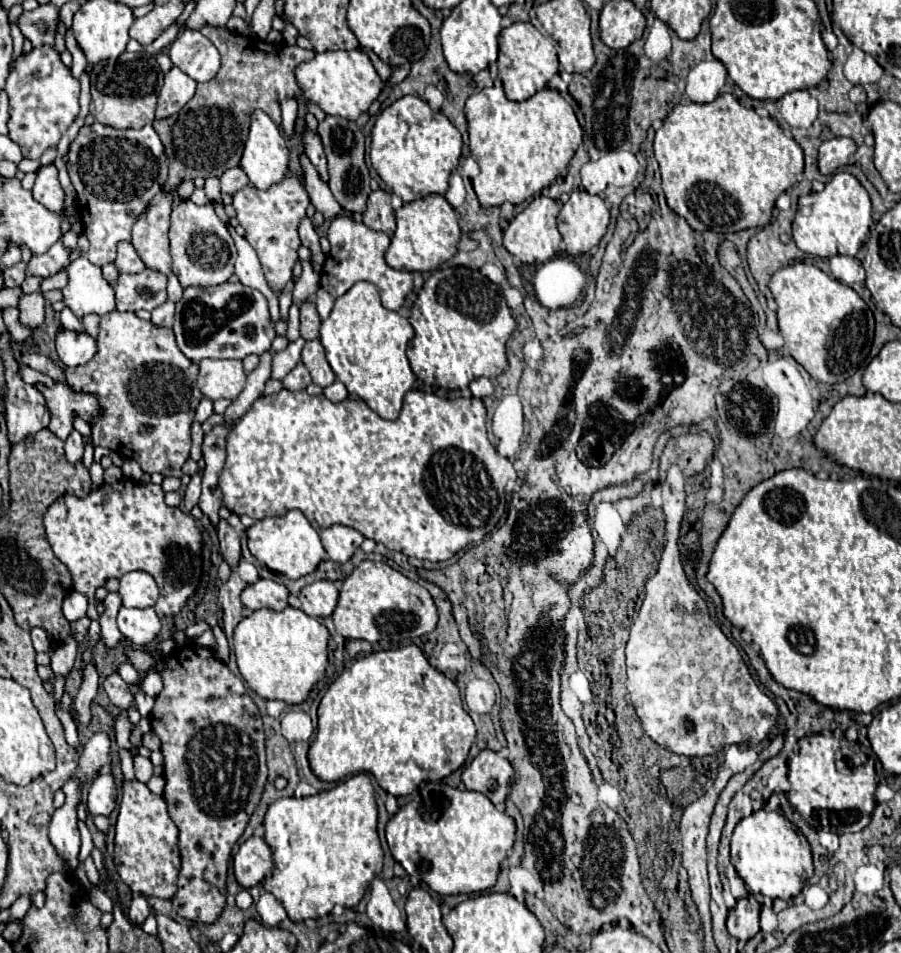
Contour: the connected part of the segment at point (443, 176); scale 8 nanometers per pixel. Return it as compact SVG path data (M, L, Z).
M402 96L384 108L372 128L370 158L378 176L404 202L426 194L444 194L448 178L456 170L462 152L462 136L452 122L434 112L420 96Z

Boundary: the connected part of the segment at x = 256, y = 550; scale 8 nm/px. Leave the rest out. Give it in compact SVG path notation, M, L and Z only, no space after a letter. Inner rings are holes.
M290 510L284 516L258 520L252 528L248 528L248 548L260 564L268 566L272 572L282 574L290 580L314 572L326 554L318 532L312 528L312 524L306 520L306 516L300 510Z

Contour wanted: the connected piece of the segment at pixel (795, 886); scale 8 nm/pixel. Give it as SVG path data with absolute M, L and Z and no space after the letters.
M758 810L736 824L730 842L730 858L750 892L770 898L790 900L798 896L806 880L814 874L812 851L804 834L782 814L768 810Z

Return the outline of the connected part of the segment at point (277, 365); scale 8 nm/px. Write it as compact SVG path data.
M300 336L298 340L290 342L284 350L274 352L274 358L272 358L272 378L282 380L300 362L300 352L302 352L304 342L306 340Z

